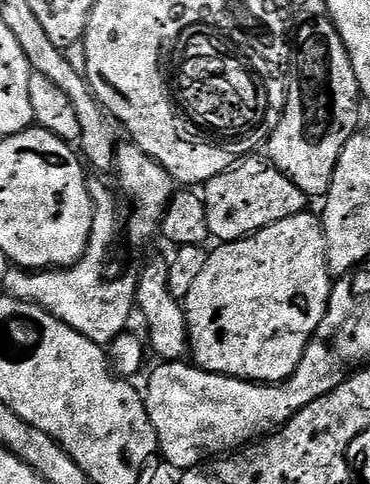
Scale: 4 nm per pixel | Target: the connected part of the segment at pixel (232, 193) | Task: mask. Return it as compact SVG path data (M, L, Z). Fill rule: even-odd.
M259 156L248 157L225 173L215 174L202 187L201 197L209 220L209 232L211 238L220 243L250 238L261 228L277 224L277 220L289 220L289 216L297 216L308 209L309 196L301 192L289 176L272 166L270 161L255 157Z

